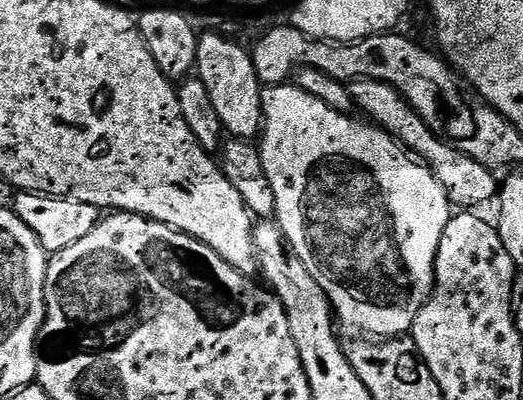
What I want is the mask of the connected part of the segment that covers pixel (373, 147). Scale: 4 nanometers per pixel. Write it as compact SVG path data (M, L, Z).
M282 84L262 89L264 127L259 135L259 149L263 160L263 172L267 172L267 180L271 184L271 192L275 192L276 223L281 227L289 242L290 249L303 262L303 267L315 278L315 283L323 288L329 297L340 325L354 330L354 335L368 336L373 340L386 338L400 338L408 335L415 324L415 316L424 308L433 290L433 265L435 256L439 252L439 244L443 240L443 228L447 228L451 217L451 205L447 192L439 184L427 165L422 164L416 157L410 156L403 149L400 142L368 121L356 122L349 114L340 114L335 108L323 104L306 90L296 84Z

